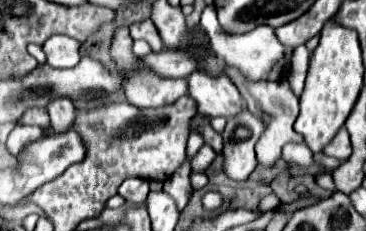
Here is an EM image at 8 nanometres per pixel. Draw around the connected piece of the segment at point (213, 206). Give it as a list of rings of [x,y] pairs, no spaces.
[[[209,190],[209,192],[203,194],[201,204],[203,204],[203,208],[205,208],[207,212],[215,212],[215,210],[219,210],[221,204],[223,204],[223,194],[221,194],[221,192],[215,192],[215,190]]]

